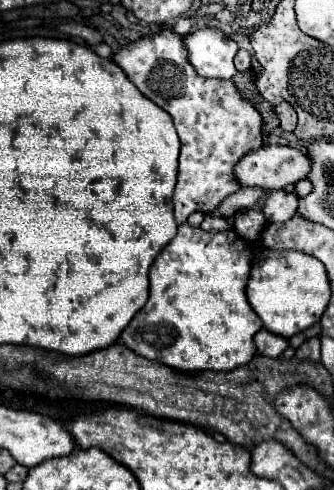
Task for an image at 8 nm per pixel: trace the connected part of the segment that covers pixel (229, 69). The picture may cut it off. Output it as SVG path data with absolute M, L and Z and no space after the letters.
M196 28L184 36L188 62L204 78L232 78L236 74L236 42L218 28Z

